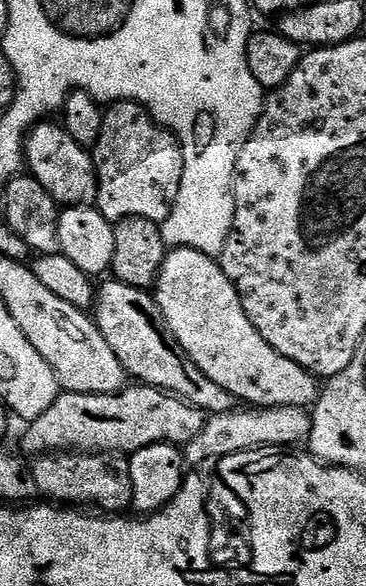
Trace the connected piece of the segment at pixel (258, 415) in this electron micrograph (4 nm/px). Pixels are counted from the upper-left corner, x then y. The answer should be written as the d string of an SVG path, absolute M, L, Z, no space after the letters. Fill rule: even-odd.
M247 406L246 411L235 409L233 411L225 411L219 415L210 415L207 418L204 429L199 435L190 443L185 444L184 458L187 464L194 465L194 463L206 463L217 461L224 458L225 455L232 453L240 453L241 451L256 451L262 448L270 449L286 449L289 443L305 444L310 437L310 425L312 422L312 415L305 407L252 407Z

